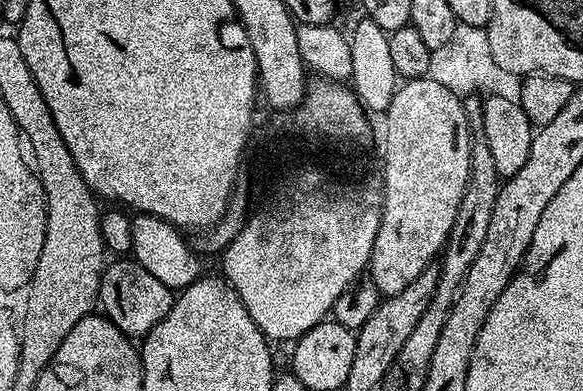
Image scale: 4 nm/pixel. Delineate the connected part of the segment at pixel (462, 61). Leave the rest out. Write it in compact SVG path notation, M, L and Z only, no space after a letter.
M461 22L456 26L456 34L452 34L451 40L431 51L429 79L440 82L440 86L448 86L448 90L463 98L475 94L496 94L513 102L518 102L522 85L516 74L496 66L496 58L492 58L492 46L488 46L485 28Z

